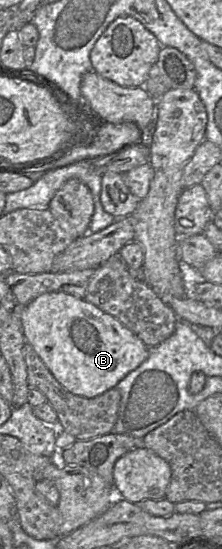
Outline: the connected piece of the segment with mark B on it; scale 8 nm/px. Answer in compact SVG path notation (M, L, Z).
M64 292L45 293L30 302L21 315L23 335L40 359L69 392L94 398L114 388L149 356L147 347L115 317Z

